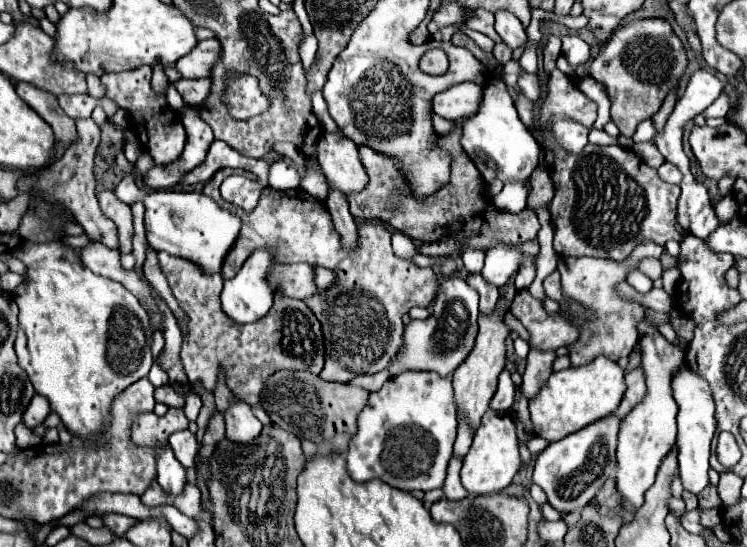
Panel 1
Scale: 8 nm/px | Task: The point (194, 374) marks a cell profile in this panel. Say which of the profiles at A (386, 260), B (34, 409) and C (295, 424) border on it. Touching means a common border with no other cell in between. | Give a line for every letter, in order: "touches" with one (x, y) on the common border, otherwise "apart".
A: touches (321, 332)
B: apart
C: touches (282, 370)

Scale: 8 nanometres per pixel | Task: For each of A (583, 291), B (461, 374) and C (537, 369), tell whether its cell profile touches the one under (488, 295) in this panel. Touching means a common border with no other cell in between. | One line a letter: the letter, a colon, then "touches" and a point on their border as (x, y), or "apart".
A: apart
B: touches (493, 307)
C: apart

